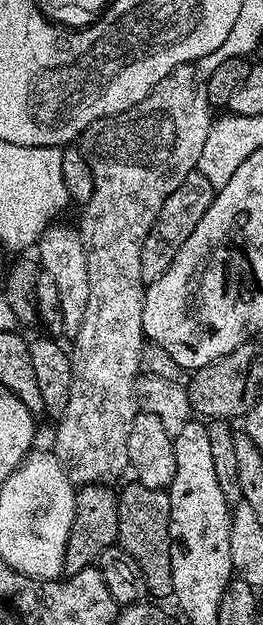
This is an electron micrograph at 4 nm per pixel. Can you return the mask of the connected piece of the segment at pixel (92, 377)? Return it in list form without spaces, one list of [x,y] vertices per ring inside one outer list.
[[[194,66],[178,67],[169,73],[169,77],[161,77],[157,85],[145,97],[145,101],[137,101],[133,109],[125,109],[116,115],[110,115],[104,119],[99,119],[95,123],[89,124],[82,135],[77,140],[77,146],[83,152],[85,161],[89,161],[89,169],[93,169],[93,197],[82,204],[81,211],[83,216],[77,222],[77,230],[83,236],[83,248],[87,254],[87,264],[89,265],[89,302],[85,305],[85,317],[81,317],[81,325],[77,333],[73,336],[73,342],[70,344],[69,354],[71,356],[71,368],[73,369],[73,385],[69,389],[69,405],[65,405],[65,413],[57,421],[59,427],[55,431],[55,447],[53,454],[59,458],[59,463],[63,467],[63,472],[69,477],[69,481],[76,485],[84,483],[105,483],[110,484],[111,479],[115,479],[124,470],[128,470],[129,464],[129,429],[133,429],[133,417],[137,414],[135,405],[135,380],[140,374],[139,358],[141,349],[145,342],[143,334],[143,293],[145,284],[141,277],[141,245],[145,245],[145,237],[149,237],[149,229],[153,229],[153,221],[157,221],[157,213],[161,213],[161,205],[165,205],[165,197],[189,177],[191,171],[199,166],[201,151],[205,146],[205,139],[209,135],[210,127],[213,122],[213,108],[210,101],[207,100],[207,88],[201,82]]]

